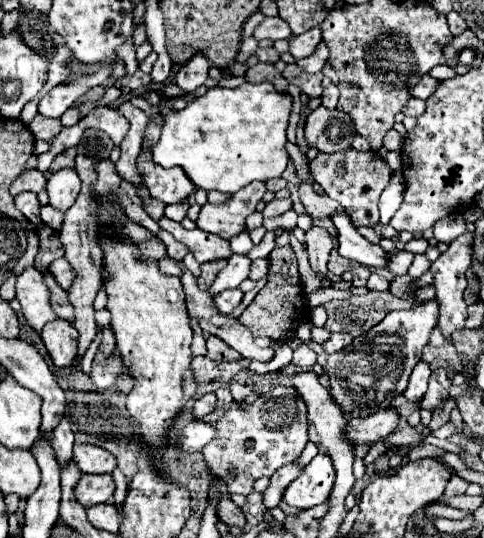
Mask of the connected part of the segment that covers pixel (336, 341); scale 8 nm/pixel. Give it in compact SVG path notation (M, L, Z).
M330 334L330 338L322 344L322 348L324 348L328 354L334 354L334 352L344 350L350 342L352 342L352 336L348 336L348 334Z

